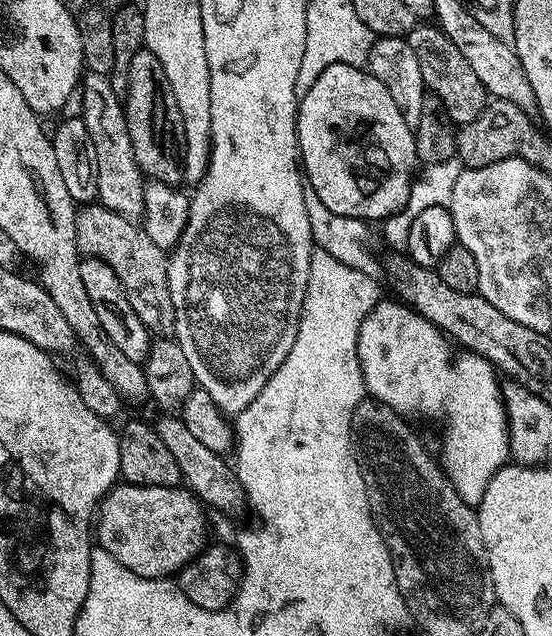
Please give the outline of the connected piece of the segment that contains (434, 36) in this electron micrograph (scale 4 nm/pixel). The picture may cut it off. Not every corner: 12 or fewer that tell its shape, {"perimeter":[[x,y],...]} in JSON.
{"perimeter":[[435,24],[406,37],[427,93],[457,127],[490,95],[454,40]]}

